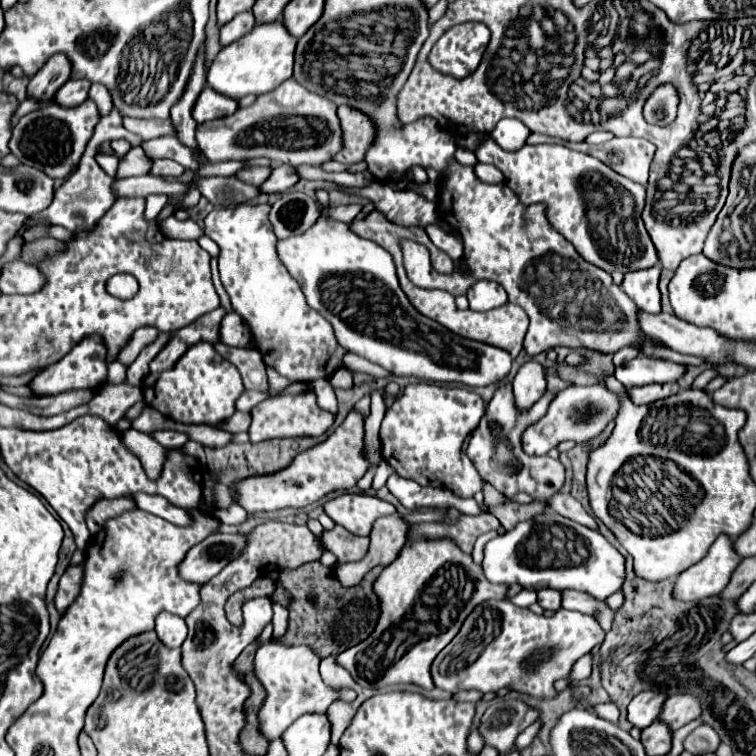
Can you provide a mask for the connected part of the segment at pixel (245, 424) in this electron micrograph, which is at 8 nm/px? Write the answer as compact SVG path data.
M237 411L233 417L229 417L227 421L219 423L219 427L231 431L231 433L243 433L249 429L249 413L241 413Z

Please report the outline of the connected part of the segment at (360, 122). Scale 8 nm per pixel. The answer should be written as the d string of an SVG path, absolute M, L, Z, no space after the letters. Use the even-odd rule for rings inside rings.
M339 107L339 119L341 119L341 131L343 131L343 147L341 151L333 157L335 161L343 165L353 165L363 161L365 151L369 149L375 127L369 117L365 117L361 111L351 109L351 107Z

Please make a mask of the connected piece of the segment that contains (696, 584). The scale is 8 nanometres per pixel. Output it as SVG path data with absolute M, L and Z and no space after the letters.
M727 535L717 539L709 553L685 573L681 573L673 587L673 599L697 601L709 595L717 595L731 577L731 571L739 565L741 557L733 551L733 541Z

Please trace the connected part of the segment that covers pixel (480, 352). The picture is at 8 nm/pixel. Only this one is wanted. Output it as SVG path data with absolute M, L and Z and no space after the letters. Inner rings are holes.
M319 217L303 235L279 241L277 255L301 285L307 303L333 325L337 341L347 351L399 377L485 387L501 383L511 371L513 359L507 351L457 337L421 315L401 291L391 255L377 243L353 233L347 223Z

